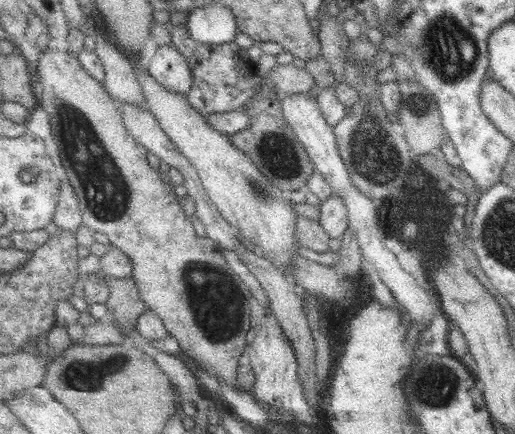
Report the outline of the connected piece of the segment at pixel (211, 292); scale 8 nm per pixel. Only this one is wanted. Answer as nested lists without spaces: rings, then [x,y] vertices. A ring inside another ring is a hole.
[[[43,44],[38,46],[38,73],[43,85],[40,106],[52,121],[53,137],[61,146],[63,164],[70,184],[78,194],[84,224],[132,259],[135,264],[133,277],[142,299],[162,318],[168,332],[186,348],[193,365],[215,373],[240,390],[239,364],[249,345],[245,340],[247,332],[252,328],[251,288],[231,270],[216,240],[197,236],[181,196],[175,194],[174,184],[165,182],[158,169],[149,164],[146,146],[132,136],[105,86],[67,51],[44,47]]]

